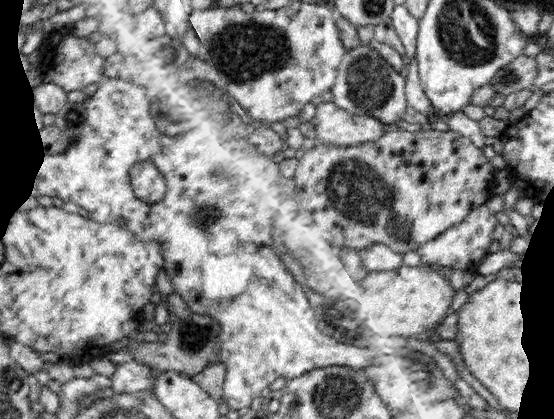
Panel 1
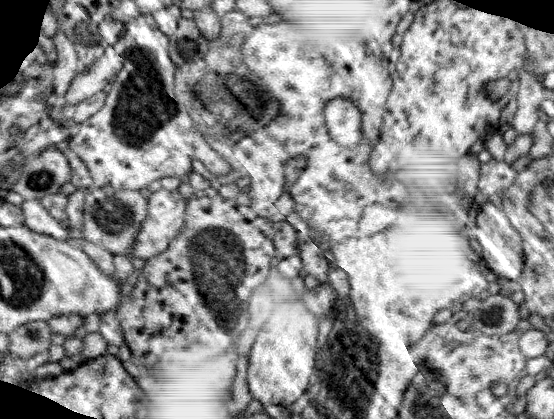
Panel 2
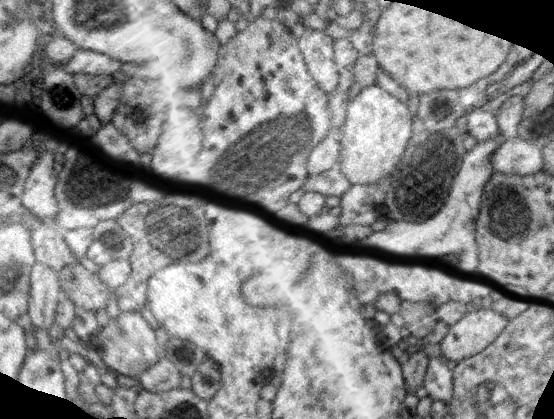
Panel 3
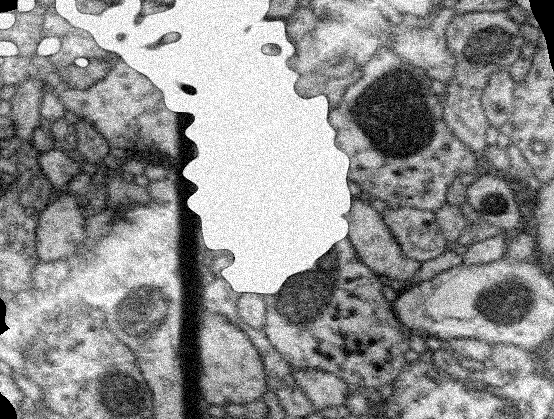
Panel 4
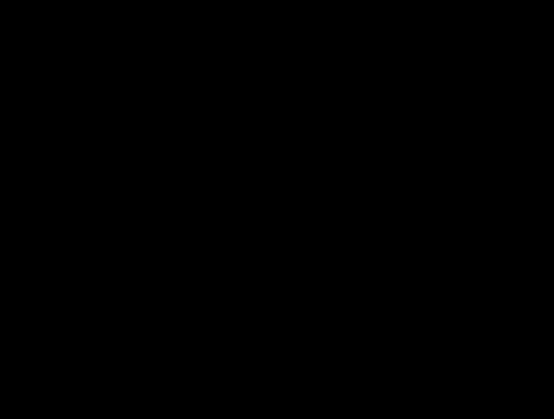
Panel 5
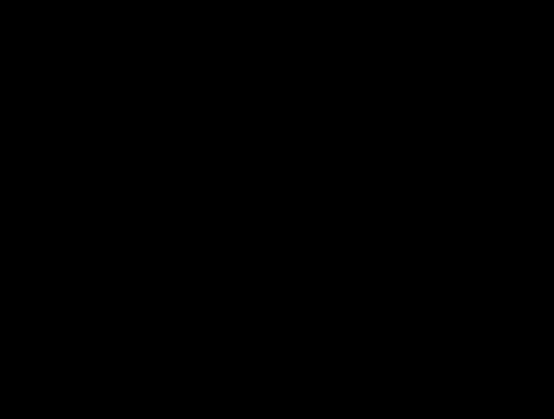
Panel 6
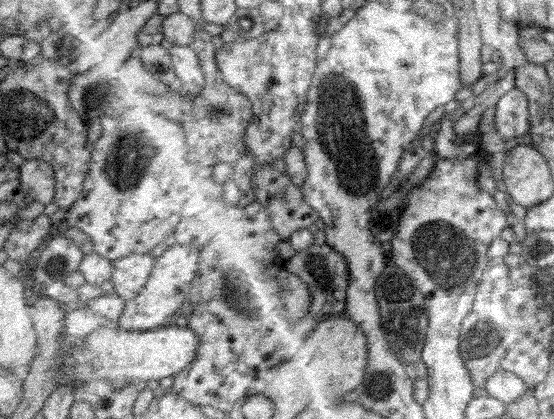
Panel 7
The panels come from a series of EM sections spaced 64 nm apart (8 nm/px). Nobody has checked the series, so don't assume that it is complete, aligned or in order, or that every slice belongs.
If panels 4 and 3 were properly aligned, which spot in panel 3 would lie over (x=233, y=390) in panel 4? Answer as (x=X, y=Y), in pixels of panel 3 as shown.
(x=389, y=105)

